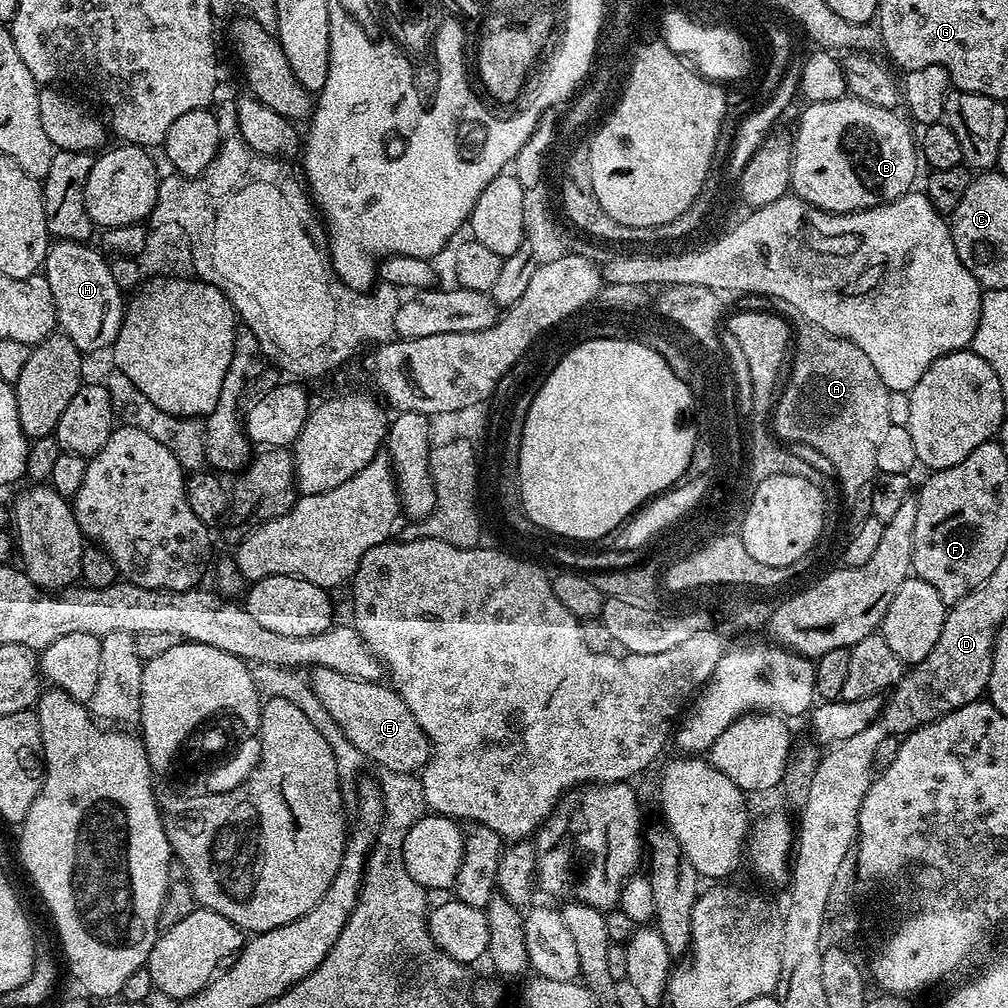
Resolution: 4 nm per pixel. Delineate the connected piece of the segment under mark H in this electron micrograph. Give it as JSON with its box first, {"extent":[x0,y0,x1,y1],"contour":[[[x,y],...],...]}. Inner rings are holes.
{"extent":[42,240,126,354],"contour":[[[56,240],[49,247],[42,269],[46,282],[50,282],[50,294],[54,294],[59,331],[78,346],[81,354],[111,349],[126,307],[125,293],[114,282],[111,263],[99,247],[92,246],[78,240]]]}

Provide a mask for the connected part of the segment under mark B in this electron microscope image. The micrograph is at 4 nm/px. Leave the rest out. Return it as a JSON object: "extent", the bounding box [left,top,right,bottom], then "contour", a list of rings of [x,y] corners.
{"extent":[791,98,918,212],"contour":[[[845,98],[834,102],[809,103],[808,109],[800,116],[800,121],[796,124],[796,136],[791,137],[792,141],[792,187],[791,191],[800,196],[807,204],[812,204],[816,208],[821,208],[827,212],[861,212],[867,208],[873,208],[886,202],[894,202],[894,198],[904,196],[913,191],[916,180],[916,160],[918,164],[918,140],[913,135],[909,140],[872,140],[872,132],[868,134],[870,122],[864,122],[864,102],[855,98]]]}

